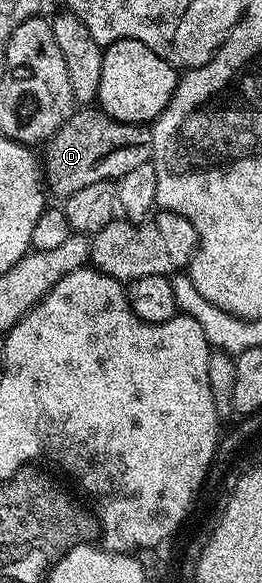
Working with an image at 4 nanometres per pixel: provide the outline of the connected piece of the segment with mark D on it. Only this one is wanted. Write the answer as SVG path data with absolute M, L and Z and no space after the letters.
M81 106L50 140L45 141L43 151L43 176L48 191L64 198L95 182L117 182L137 166L150 162L153 134L146 125L124 124L112 120L96 107Z

